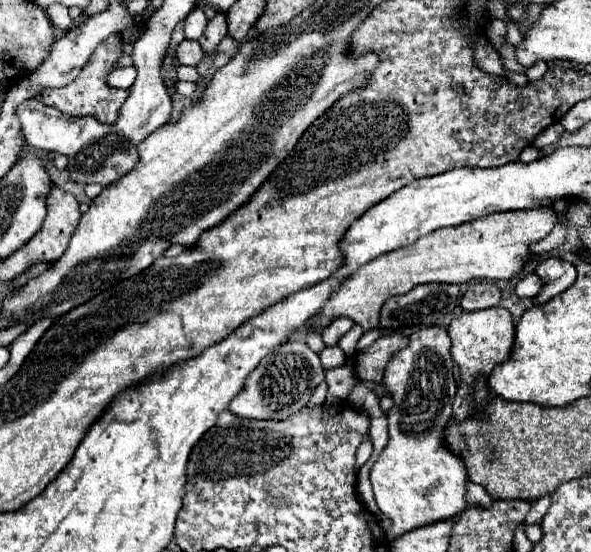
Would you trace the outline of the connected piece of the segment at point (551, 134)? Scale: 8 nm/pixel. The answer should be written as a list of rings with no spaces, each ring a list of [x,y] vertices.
[[[552,124],[552,126],[548,126],[538,138],[536,138],[536,142],[534,142],[534,146],[536,148],[546,148],[546,146],[554,146],[558,140],[560,140],[560,136],[562,136],[562,132],[564,132],[564,128],[562,128],[562,124]]]

